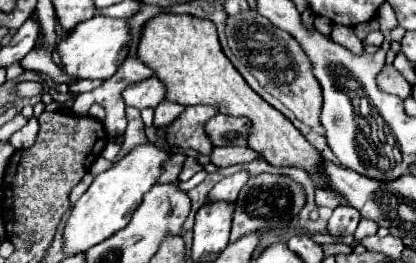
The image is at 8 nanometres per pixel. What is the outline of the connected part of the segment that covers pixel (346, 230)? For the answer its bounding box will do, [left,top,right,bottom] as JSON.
[329,204,361,236]

